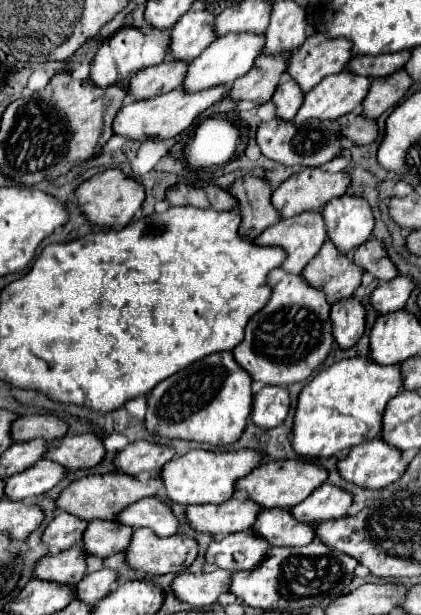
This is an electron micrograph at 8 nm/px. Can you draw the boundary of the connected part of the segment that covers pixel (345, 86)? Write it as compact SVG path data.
M339 72L323 78L307 96L301 110L295 116L295 124L303 124L309 118L335 120L361 106L367 96L371 80L351 72Z

